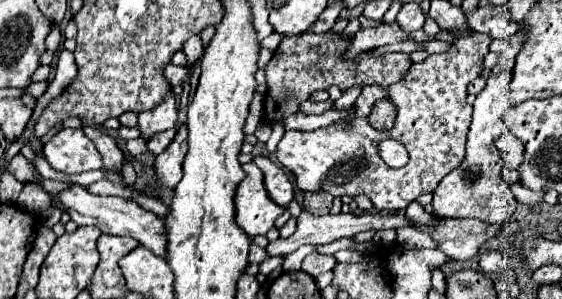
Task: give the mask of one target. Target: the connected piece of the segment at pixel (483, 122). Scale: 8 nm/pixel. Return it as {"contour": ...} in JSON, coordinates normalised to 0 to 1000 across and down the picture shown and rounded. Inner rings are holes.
{"contour":[[[929,87],[907,127],[907,154],[890,181],[886,214],[875,227],[865,294],[843,334],[843,388],[840,388],[833,475],[829,475],[829,528],[811,569],[794,582],[786,609],[779,615],[779,629],[772,635],[772,716],[776,722],[854,729],[872,749],[883,749],[883,742],[900,749],[918,702],[922,676],[893,595],[897,542],[890,528],[890,508],[879,488],[879,468],[900,441],[897,408],[893,408],[893,381],[907,361],[900,288],[911,268],[911,221],[915,221],[922,167],[929,167],[929,147],[936,140],[936,114],[940,114],[940,87]]]}

